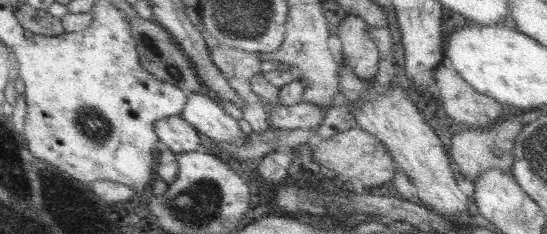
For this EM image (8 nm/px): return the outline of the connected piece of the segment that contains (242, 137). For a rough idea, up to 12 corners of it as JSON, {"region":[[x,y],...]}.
{"region":[[190,92],[180,116],[213,142],[247,134],[213,95]]}

